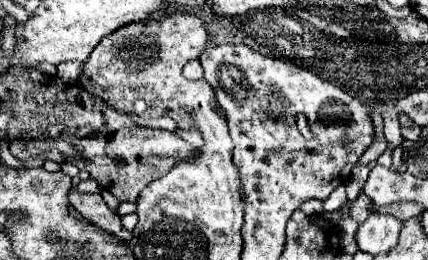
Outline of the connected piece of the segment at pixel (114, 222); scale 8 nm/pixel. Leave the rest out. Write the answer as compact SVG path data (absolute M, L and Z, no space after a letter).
M71 189L69 201L83 217L93 221L97 227L103 227L109 233L115 233L123 241L133 239L133 233L123 229L121 217L107 207L107 203L103 201L103 197L99 193L97 195L81 195L81 193L77 193L77 189Z

